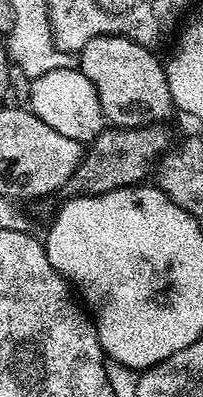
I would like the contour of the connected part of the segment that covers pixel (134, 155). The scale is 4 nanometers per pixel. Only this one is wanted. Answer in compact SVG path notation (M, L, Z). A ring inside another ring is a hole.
M147 123L144 127L108 126L90 140L81 165L73 177L69 177L65 188L71 197L80 195L104 195L110 191L120 191L123 187L133 187L144 182L152 174L153 168L162 155L172 150L171 131L167 123Z

